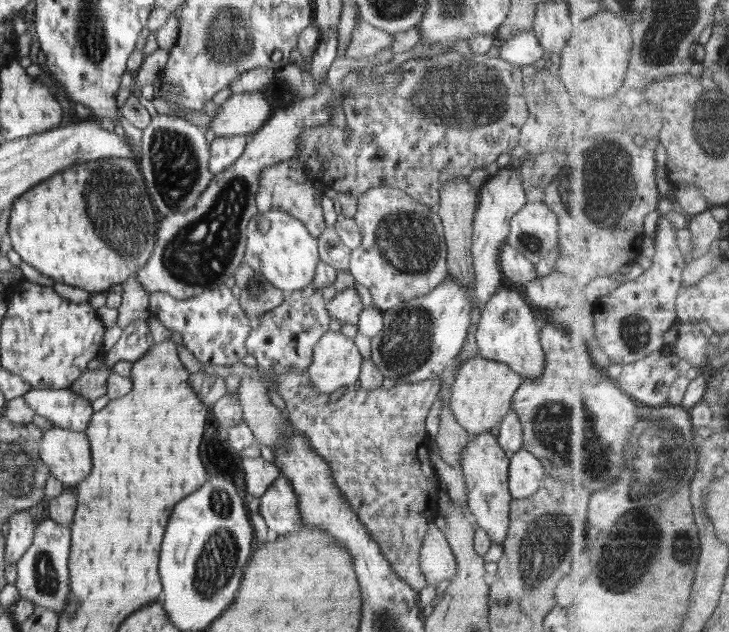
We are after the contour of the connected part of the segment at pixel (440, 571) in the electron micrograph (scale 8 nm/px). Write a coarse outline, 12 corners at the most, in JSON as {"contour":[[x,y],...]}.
{"contour":[[436,524],[420,547],[428,586],[452,581],[456,558]]}

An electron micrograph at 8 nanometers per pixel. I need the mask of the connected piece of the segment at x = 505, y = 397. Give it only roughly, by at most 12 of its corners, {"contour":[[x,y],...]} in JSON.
{"contour":[[480,356],[456,370],[450,403],[470,436],[512,411],[523,380]]}

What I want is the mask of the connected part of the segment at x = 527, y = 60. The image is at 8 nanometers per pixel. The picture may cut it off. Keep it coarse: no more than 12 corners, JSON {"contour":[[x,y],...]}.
{"contour":[[521,31],[500,45],[498,59],[519,68],[546,58],[540,39]]}

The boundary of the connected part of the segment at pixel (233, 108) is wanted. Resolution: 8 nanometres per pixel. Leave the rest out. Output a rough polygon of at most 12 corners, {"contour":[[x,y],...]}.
{"contour":[[262,91],[232,93],[210,130],[253,134],[273,112]]}

